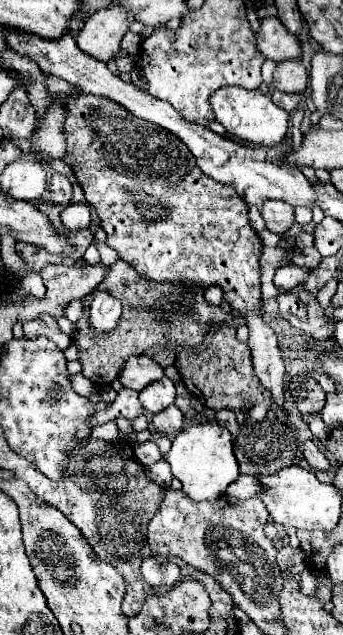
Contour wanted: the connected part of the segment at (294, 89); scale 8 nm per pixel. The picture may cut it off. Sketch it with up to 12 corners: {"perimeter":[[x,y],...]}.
{"perimeter":[[302,59],[280,61],[274,89],[300,93],[308,85]]}

